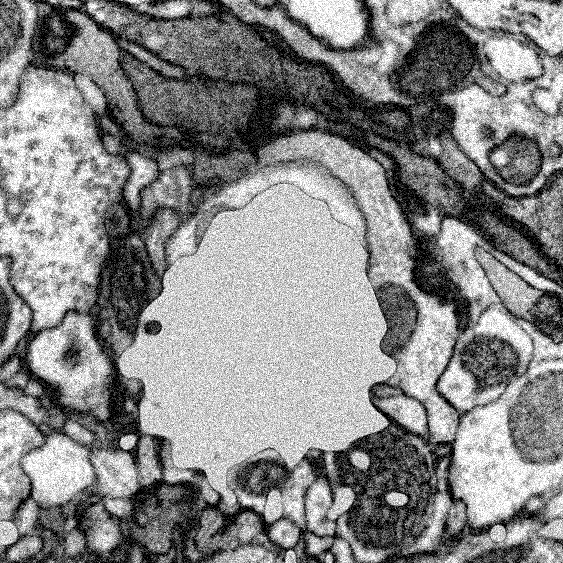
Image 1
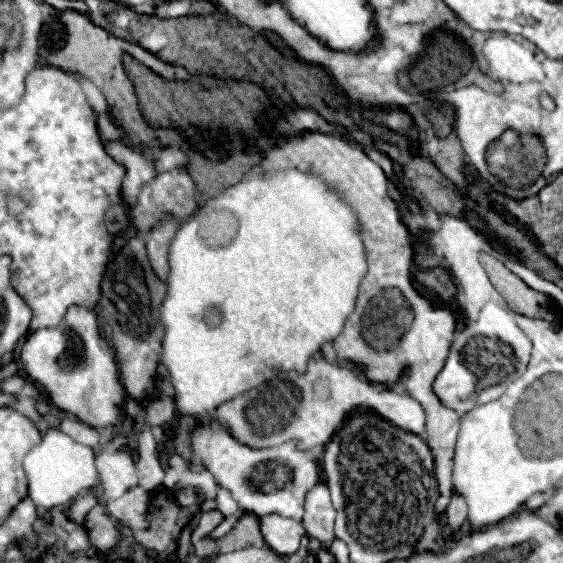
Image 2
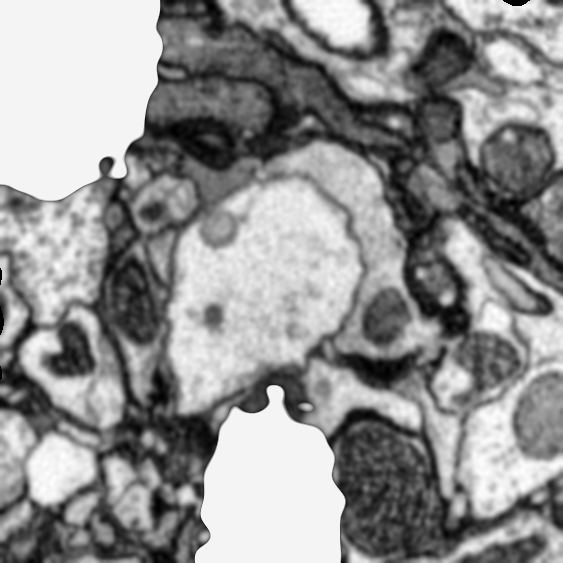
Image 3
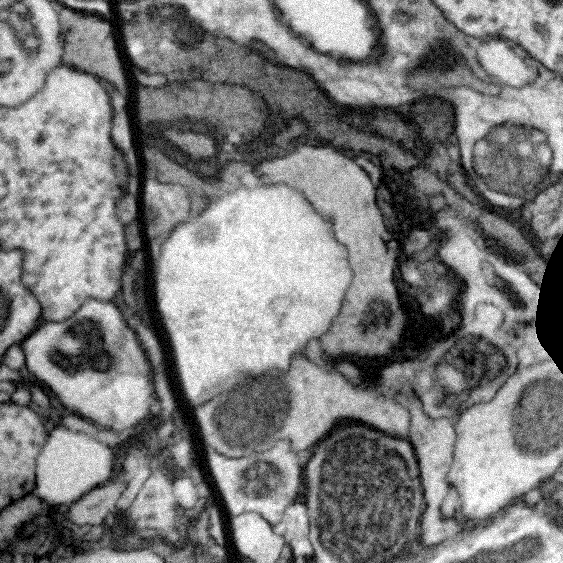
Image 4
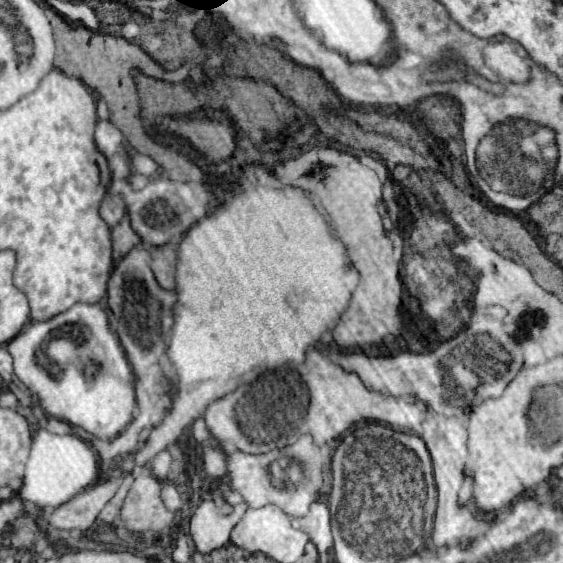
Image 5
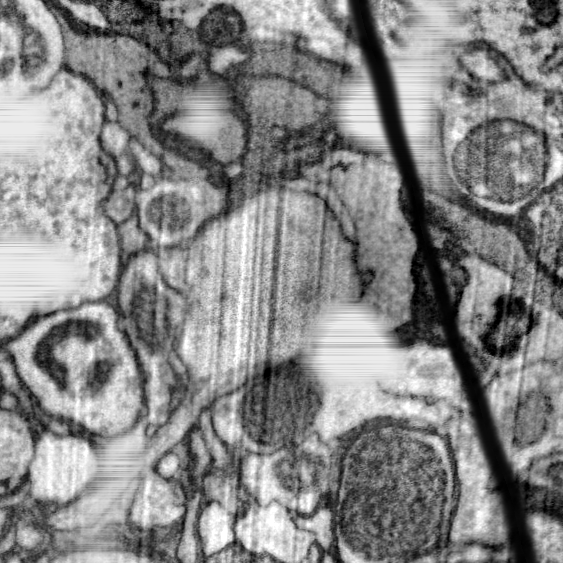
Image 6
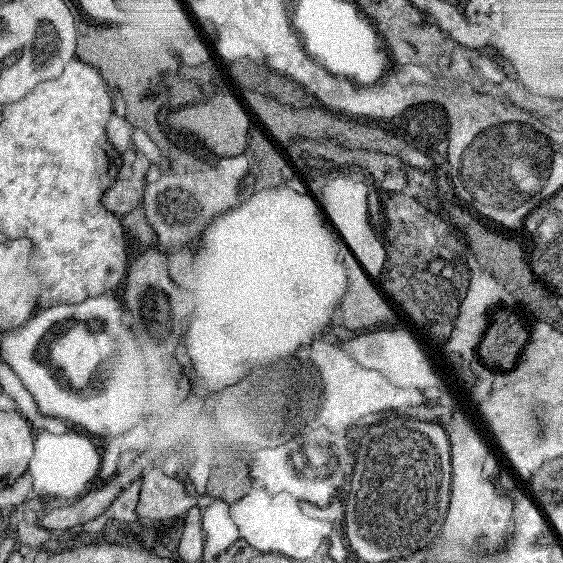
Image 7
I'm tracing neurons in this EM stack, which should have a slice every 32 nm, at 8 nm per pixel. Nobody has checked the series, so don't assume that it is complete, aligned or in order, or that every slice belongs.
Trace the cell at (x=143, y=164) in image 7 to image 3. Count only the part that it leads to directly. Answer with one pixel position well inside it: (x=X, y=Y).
(x=116, y=215)

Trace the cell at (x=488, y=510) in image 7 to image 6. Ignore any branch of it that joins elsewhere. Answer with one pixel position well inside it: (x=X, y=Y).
(x=487, y=516)

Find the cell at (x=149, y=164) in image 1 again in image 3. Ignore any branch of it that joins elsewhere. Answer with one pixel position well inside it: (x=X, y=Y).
(x=135, y=173)

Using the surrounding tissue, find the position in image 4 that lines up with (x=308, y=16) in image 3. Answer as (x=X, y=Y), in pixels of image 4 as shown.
(x=295, y=19)

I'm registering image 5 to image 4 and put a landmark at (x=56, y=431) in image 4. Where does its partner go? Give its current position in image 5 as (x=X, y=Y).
(x=44, y=434)

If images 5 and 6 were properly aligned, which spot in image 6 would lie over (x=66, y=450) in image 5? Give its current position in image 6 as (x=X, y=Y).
(x=71, y=449)

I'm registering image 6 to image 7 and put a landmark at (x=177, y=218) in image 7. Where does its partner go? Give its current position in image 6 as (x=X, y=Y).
(x=172, y=225)

